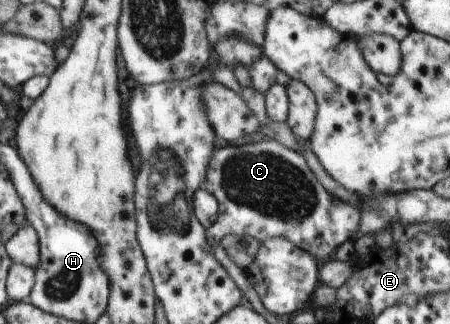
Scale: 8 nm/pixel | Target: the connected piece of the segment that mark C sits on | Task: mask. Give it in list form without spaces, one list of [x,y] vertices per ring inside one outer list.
[[[271,138],[239,146],[219,146],[213,151],[203,188],[212,193],[218,201],[217,219],[207,228],[209,245],[213,248],[228,235],[251,235],[260,244],[265,239],[285,237],[303,251],[311,253],[317,263],[321,263],[331,255],[335,247],[351,240],[361,221],[360,207],[339,198],[333,199],[331,203],[331,195],[321,187],[321,183],[317,183],[313,171],[305,165],[301,154]]]

